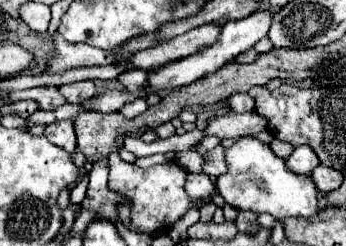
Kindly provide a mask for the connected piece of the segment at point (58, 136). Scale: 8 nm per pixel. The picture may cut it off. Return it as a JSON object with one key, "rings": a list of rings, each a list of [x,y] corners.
{"rings":[[[65,119],[65,121],[57,121],[57,123],[51,123],[45,127],[45,133],[43,133],[51,143],[55,143],[57,147],[65,149],[67,153],[73,153],[75,151],[75,131],[73,131],[73,121],[71,119]]]}

